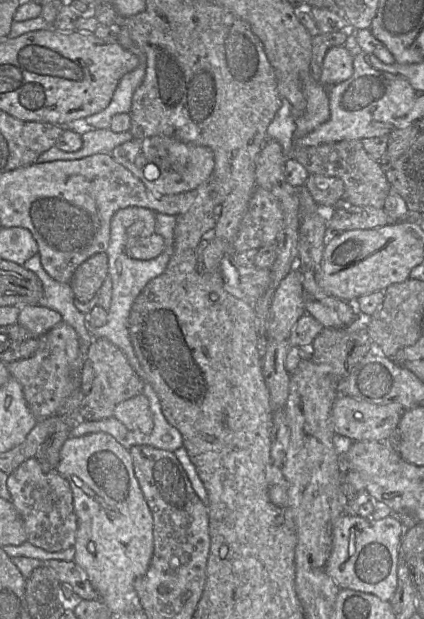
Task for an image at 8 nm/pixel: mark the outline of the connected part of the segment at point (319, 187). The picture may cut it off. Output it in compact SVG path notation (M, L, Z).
M310 174L305 186L324 210L333 210L343 202L344 183L337 177Z

